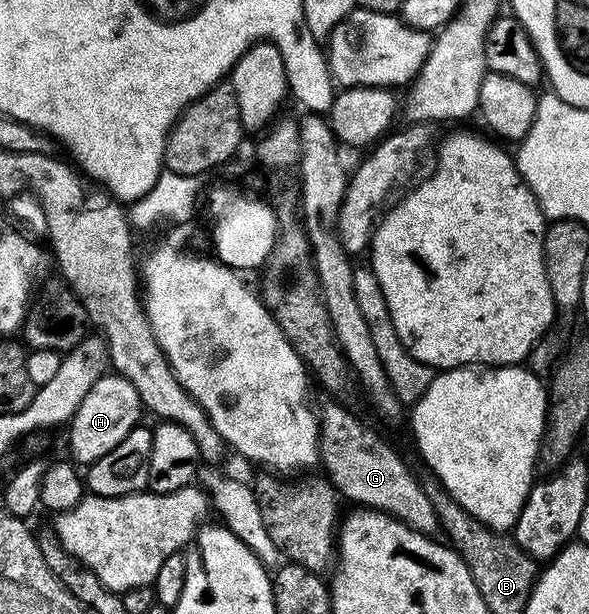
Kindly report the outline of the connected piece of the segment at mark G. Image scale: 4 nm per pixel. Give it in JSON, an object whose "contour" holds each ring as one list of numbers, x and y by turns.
{"contour":[[332,401,332,404,325,409,324,415,319,416,320,420,320,457,319,462,324,463,323,474,337,492,345,500,353,499,353,504,359,505,364,509,375,511,385,511,387,515,402,520,406,525,410,525,415,531,420,531,424,535,435,536,438,531,438,520,436,510,428,495,425,493,421,480,415,479,408,472,408,467,404,464,399,453,379,435,372,427,367,427,356,415,351,415,344,407,339,407,339,402]]}

